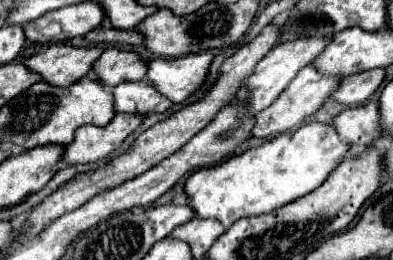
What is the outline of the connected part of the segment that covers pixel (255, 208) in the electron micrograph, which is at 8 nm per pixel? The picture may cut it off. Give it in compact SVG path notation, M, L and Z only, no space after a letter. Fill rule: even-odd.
M309 122L295 132L283 132L257 148L201 168L187 178L185 192L197 218L217 218L225 228L245 216L259 216L281 208L321 186L339 166L351 146L341 140L331 124Z

